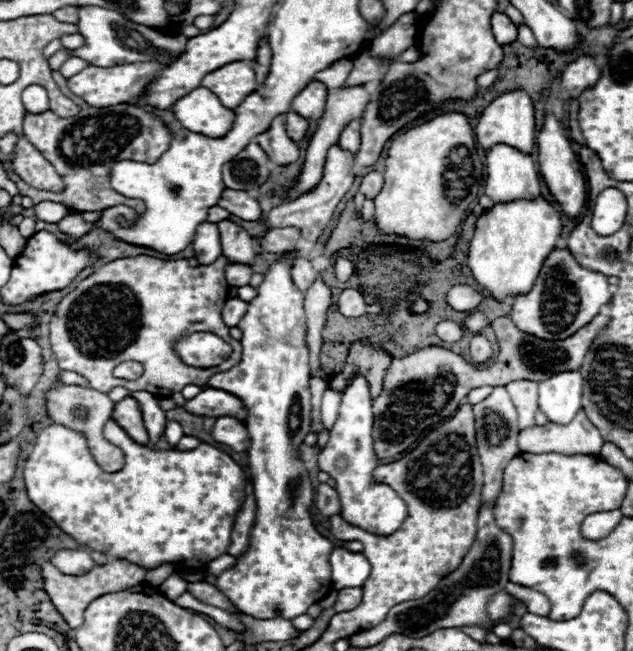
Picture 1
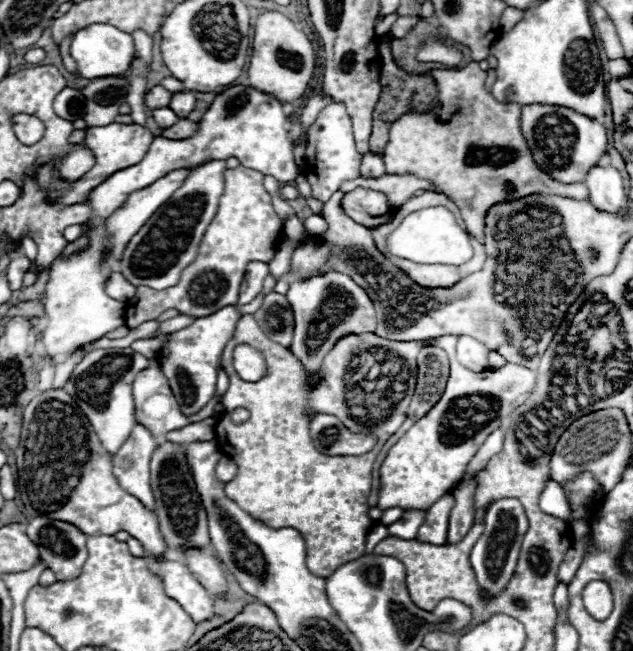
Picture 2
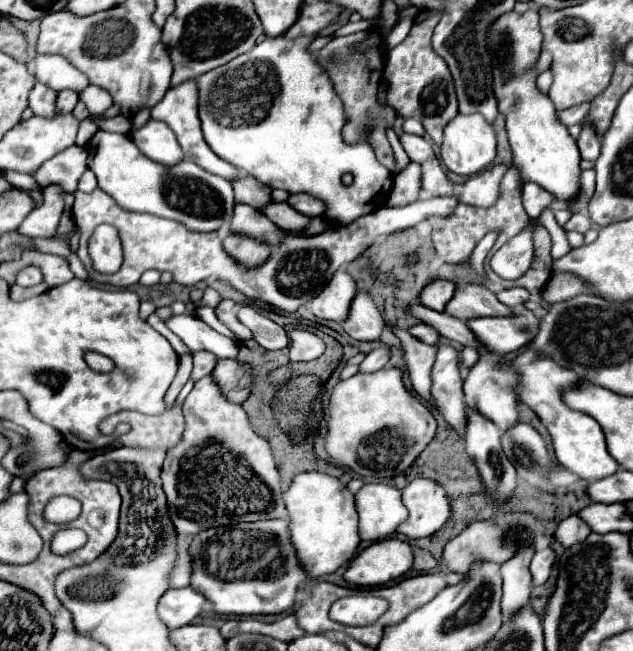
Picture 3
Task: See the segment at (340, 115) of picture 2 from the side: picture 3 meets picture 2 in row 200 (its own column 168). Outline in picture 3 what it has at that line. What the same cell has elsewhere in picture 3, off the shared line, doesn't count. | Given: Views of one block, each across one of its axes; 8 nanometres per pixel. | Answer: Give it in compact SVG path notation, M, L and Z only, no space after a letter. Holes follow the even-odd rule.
M172 316L170 320L166 320L166 324L170 326L170 330L174 330L174 334L178 334L186 342L186 346L190 346L192 352L208 350L208 352L216 354L218 358L236 358L238 356L238 342L230 340L228 336L218 334L200 318Z

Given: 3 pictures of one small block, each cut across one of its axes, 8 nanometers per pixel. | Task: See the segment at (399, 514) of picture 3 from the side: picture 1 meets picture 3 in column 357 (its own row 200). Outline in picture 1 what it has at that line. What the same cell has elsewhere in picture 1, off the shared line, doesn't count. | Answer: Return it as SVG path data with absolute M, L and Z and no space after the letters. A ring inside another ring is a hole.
M494 144L486 152L486 194L494 202L514 200L514 198L530 198L540 194L540 174L536 170L536 164L530 154L522 154L514 146L508 144Z

